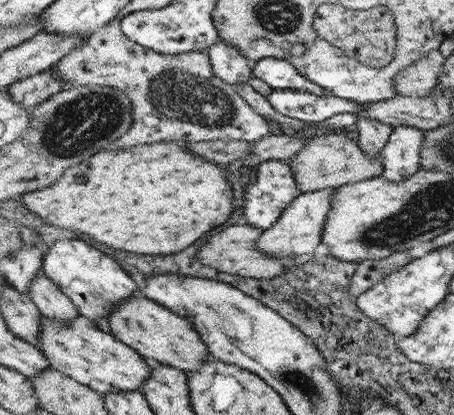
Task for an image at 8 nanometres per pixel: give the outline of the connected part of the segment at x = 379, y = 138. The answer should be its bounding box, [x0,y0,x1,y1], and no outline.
[355,118,394,158]

